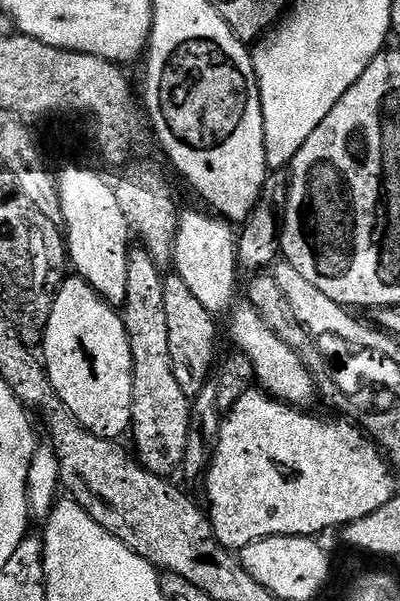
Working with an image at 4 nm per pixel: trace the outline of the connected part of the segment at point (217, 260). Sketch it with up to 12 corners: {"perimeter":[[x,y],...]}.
{"perimeter":[[180,212],[171,263],[217,317],[237,295],[235,231]]}

